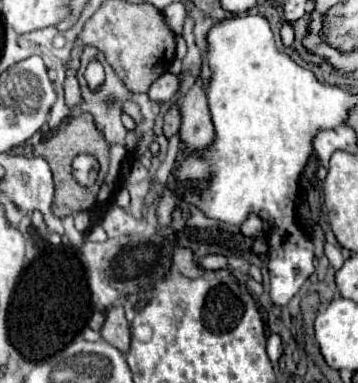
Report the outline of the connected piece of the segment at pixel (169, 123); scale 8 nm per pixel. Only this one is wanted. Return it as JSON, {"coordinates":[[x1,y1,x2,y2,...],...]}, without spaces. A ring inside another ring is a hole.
{"coordinates":[[172,105,168,109,168,113,164,115,164,135,170,139,178,129,180,129,180,109,176,105]]}

